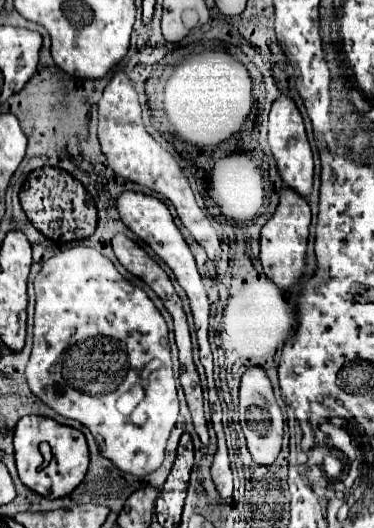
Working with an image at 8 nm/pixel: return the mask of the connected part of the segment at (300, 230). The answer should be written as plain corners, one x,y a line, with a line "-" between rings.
290,187
280,189
280,203
260,233
260,263
264,275
272,279
280,289
288,289
302,277
306,263
306,243
310,229
310,205

